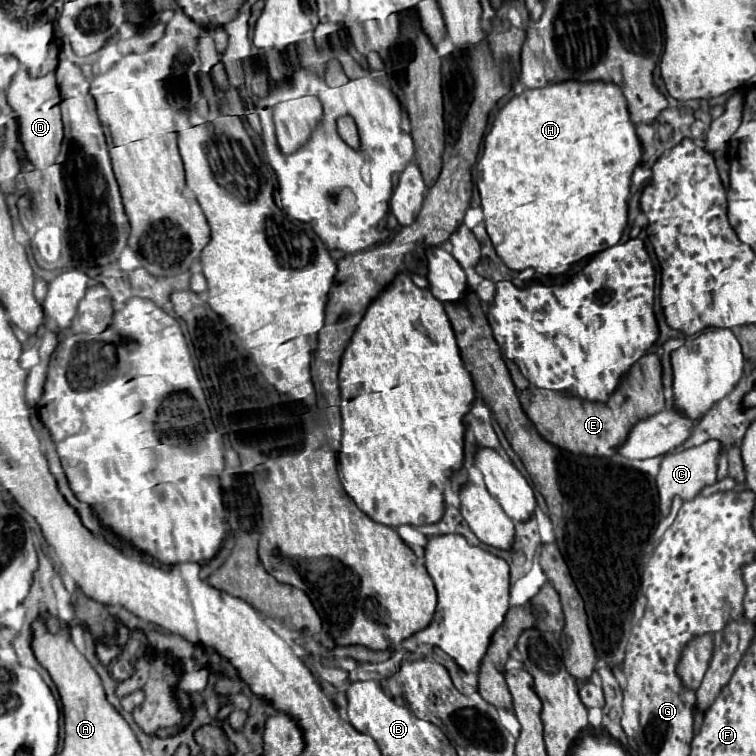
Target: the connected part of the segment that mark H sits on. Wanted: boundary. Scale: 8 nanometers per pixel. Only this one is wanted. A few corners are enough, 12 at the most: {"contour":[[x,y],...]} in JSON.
{"contour":[[619,86],[513,96],[485,136],[515,272],[615,246],[641,142]]}

